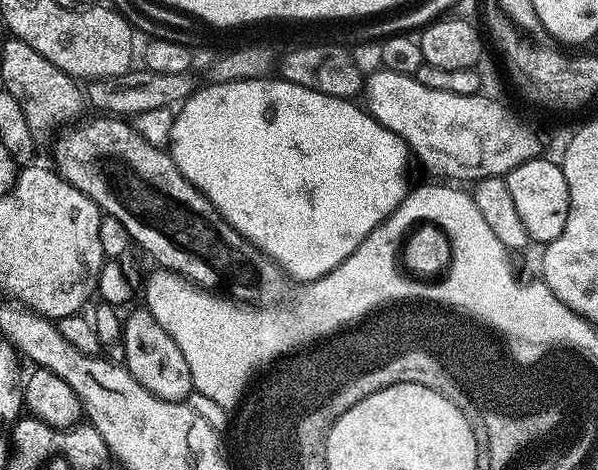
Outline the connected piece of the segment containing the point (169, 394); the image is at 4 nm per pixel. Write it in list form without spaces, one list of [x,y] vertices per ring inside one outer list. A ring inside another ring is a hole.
[[[139,307],[127,319],[126,326],[122,329],[122,349],[126,352],[124,368],[130,372],[132,379],[136,379],[136,383],[140,383],[140,387],[144,387],[152,395],[165,401],[185,402],[194,392],[192,371],[188,369],[180,347],[176,347],[172,335],[168,335],[168,331],[164,331],[164,327],[156,323],[149,309]]]

